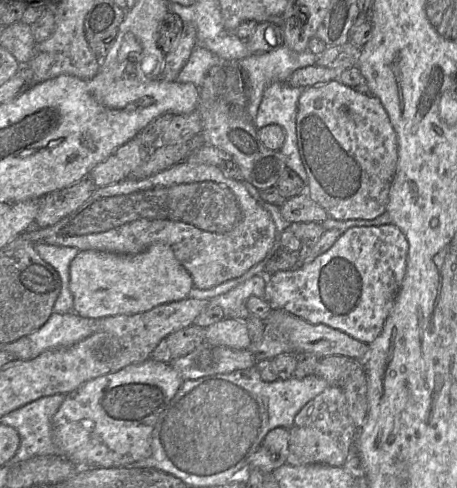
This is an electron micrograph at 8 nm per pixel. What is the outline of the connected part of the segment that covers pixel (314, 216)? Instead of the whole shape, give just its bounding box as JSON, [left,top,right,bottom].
[280,191,329,223]

